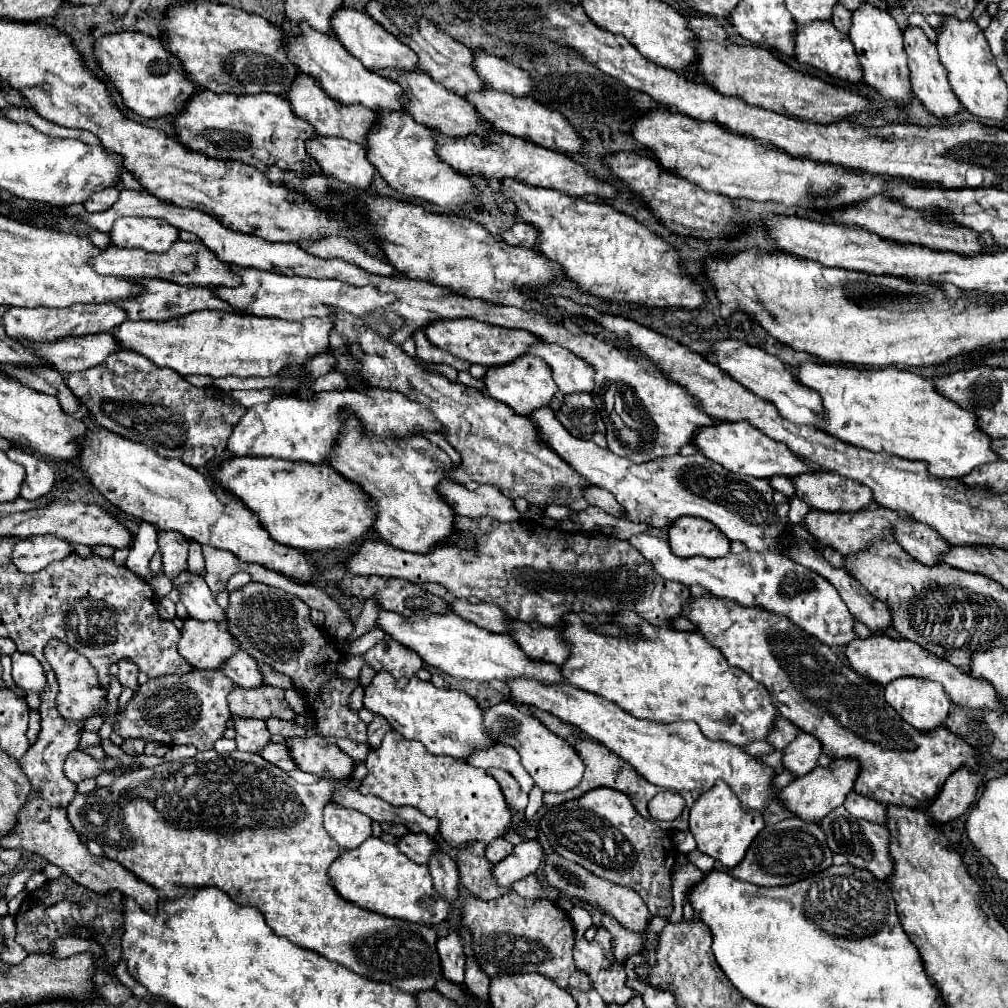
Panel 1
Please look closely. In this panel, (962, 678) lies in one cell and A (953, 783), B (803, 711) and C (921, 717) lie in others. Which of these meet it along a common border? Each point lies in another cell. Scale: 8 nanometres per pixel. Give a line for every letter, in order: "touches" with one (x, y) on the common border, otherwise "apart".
A: apart
B: touches (863, 675)
C: touches (928, 679)

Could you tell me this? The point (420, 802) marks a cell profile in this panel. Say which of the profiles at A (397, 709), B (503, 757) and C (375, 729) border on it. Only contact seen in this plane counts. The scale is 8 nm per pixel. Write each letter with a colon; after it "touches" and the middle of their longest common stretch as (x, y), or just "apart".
A: touches (426, 748)
B: touches (475, 767)
C: touches (382, 740)

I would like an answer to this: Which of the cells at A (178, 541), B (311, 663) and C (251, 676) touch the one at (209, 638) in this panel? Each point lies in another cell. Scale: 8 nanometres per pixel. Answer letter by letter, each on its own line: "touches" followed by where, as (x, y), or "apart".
A: apart
B: touches (232, 636)
C: touches (230, 657)

